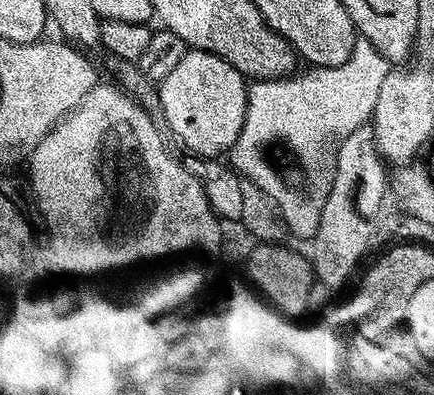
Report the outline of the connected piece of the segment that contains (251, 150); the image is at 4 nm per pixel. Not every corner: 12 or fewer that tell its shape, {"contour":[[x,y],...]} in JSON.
{"contour":[[359,40],[345,64],[248,85],[229,162],[311,240],[320,199],[267,149],[321,173],[372,119],[389,63]]}

